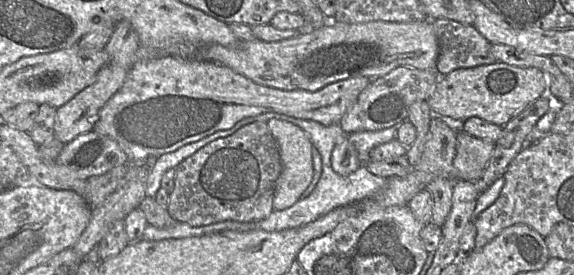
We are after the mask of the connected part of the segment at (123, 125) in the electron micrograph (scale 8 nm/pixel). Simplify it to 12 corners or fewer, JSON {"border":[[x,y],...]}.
{"border":[[138,59],[93,130],[128,162],[267,112],[325,126],[370,82],[316,92],[205,59]]}

